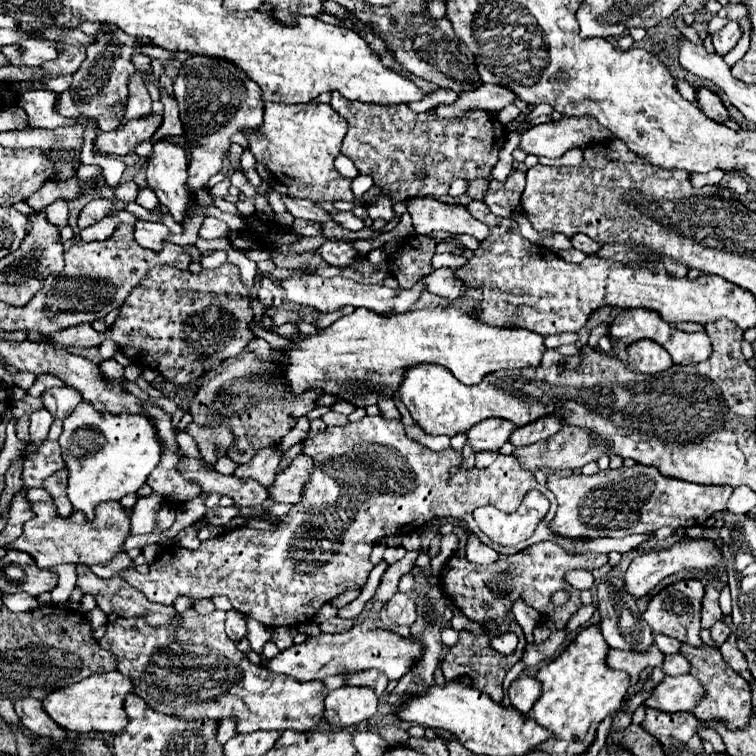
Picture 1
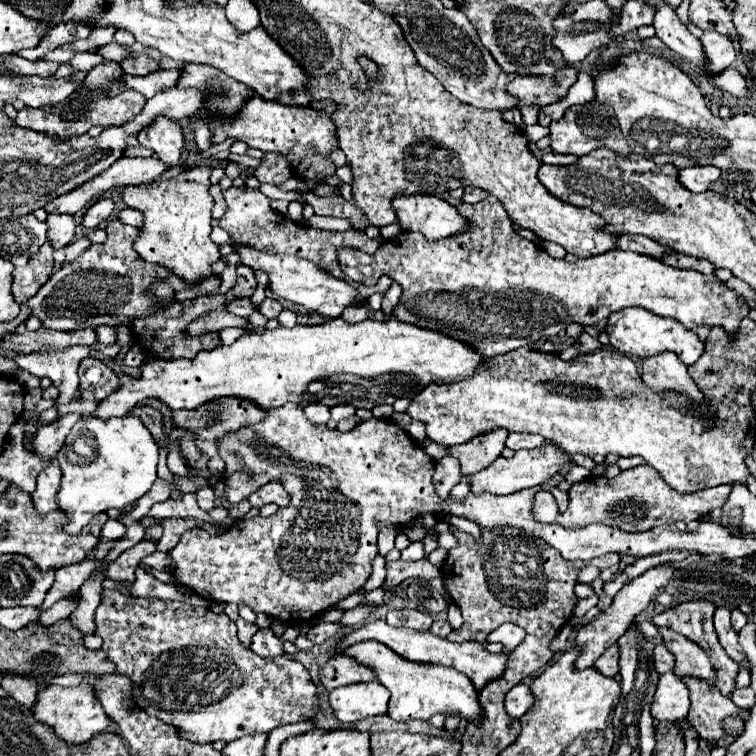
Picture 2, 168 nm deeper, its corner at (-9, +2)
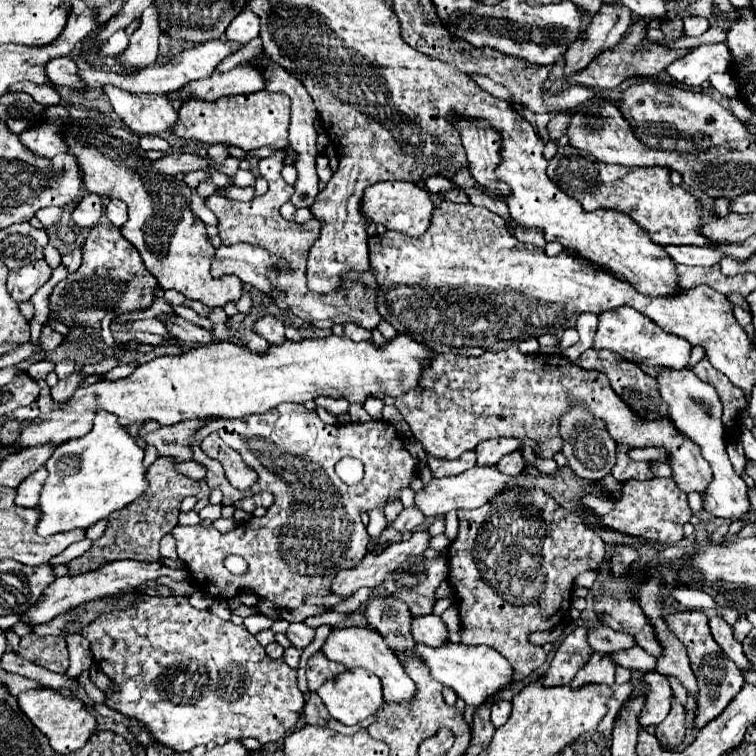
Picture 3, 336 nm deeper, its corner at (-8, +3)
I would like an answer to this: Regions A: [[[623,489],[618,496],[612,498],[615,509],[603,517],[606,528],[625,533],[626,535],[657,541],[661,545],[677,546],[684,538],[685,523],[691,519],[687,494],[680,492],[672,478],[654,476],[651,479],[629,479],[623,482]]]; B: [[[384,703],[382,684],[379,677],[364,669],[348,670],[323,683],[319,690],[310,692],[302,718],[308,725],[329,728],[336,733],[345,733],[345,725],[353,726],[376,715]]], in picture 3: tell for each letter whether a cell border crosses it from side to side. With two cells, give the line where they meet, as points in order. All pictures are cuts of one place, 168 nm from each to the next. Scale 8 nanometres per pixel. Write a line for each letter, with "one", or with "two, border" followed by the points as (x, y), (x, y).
A: one
B: two, border (316, 692), (326, 710), (344, 725)

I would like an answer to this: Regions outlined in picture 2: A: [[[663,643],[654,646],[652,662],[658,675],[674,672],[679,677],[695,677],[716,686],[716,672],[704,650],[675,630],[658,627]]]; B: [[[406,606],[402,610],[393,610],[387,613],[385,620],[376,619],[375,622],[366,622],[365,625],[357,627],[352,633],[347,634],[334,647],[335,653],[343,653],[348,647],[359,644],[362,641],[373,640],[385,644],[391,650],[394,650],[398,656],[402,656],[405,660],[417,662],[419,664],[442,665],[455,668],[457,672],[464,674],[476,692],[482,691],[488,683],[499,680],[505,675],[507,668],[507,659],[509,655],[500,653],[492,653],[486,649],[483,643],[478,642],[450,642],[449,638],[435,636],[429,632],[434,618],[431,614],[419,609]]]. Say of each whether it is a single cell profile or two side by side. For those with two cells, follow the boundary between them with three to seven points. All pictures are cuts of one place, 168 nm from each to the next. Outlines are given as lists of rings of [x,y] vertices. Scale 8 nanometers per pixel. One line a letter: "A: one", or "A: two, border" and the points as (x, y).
A: two, border (662, 644), (673, 656), (674, 666), (672, 670)
B: two, border (385, 620), (390, 625), (427, 631)

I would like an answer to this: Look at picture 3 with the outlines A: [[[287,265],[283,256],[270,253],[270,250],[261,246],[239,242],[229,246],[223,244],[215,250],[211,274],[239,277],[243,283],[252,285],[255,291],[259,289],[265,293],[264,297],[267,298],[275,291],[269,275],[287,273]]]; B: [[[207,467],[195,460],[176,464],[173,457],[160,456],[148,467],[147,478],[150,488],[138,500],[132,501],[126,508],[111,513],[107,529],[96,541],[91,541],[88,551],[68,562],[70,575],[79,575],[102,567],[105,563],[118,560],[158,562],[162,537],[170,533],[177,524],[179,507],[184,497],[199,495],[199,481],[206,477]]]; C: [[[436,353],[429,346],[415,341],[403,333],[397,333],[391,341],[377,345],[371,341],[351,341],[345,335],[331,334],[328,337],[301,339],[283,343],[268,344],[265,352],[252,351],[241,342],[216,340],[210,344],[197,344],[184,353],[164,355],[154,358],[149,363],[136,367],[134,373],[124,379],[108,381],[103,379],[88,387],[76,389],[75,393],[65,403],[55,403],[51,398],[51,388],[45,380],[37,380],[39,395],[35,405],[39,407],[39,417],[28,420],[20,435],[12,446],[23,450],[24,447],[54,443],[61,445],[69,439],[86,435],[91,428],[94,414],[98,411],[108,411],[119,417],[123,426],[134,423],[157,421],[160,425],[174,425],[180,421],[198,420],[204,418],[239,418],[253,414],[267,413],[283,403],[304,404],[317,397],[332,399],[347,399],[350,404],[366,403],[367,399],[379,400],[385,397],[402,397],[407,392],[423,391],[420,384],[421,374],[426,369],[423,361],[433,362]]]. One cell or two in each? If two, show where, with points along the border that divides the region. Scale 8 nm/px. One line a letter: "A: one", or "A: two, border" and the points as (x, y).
A: one
B: two, border (176, 464), (175, 468), (179, 472), (198, 481)
C: one

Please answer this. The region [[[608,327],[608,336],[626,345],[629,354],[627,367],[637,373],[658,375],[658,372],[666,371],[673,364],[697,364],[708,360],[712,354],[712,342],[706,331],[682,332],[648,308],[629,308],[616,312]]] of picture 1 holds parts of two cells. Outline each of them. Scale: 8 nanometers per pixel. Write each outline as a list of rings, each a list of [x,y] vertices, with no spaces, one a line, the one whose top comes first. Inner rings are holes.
[[[629,308],[624,309],[623,312],[616,312],[608,327],[608,336],[611,339],[620,340],[625,345],[642,339],[652,340],[656,344],[660,344],[669,352],[674,364],[697,364],[708,360],[712,354],[712,342],[708,339],[706,331],[682,332],[675,325],[665,322],[659,313],[648,308]]]
[[[642,339],[626,347],[629,354],[627,367],[634,372],[658,375],[674,364],[669,352],[652,340]]]

